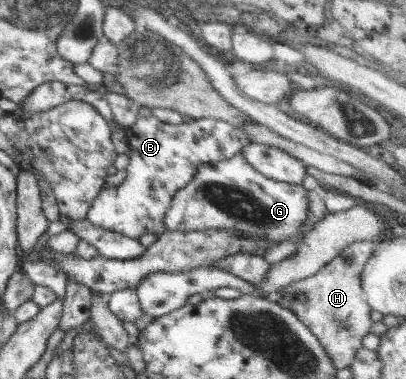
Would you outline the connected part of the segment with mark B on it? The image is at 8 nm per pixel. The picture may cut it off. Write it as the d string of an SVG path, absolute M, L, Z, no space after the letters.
M150 108L139 109L137 123L130 129L125 129L126 141L130 148L129 166L126 180L118 186L101 188L94 198L87 213L87 220L94 225L103 227L139 239L146 234L162 235L165 232L164 218L167 209L171 207L173 197L179 189L188 185L200 164L213 164L224 159L231 159L248 145L249 137L242 129L224 120L200 118L193 123L182 122L178 125L162 122L150 112Z

